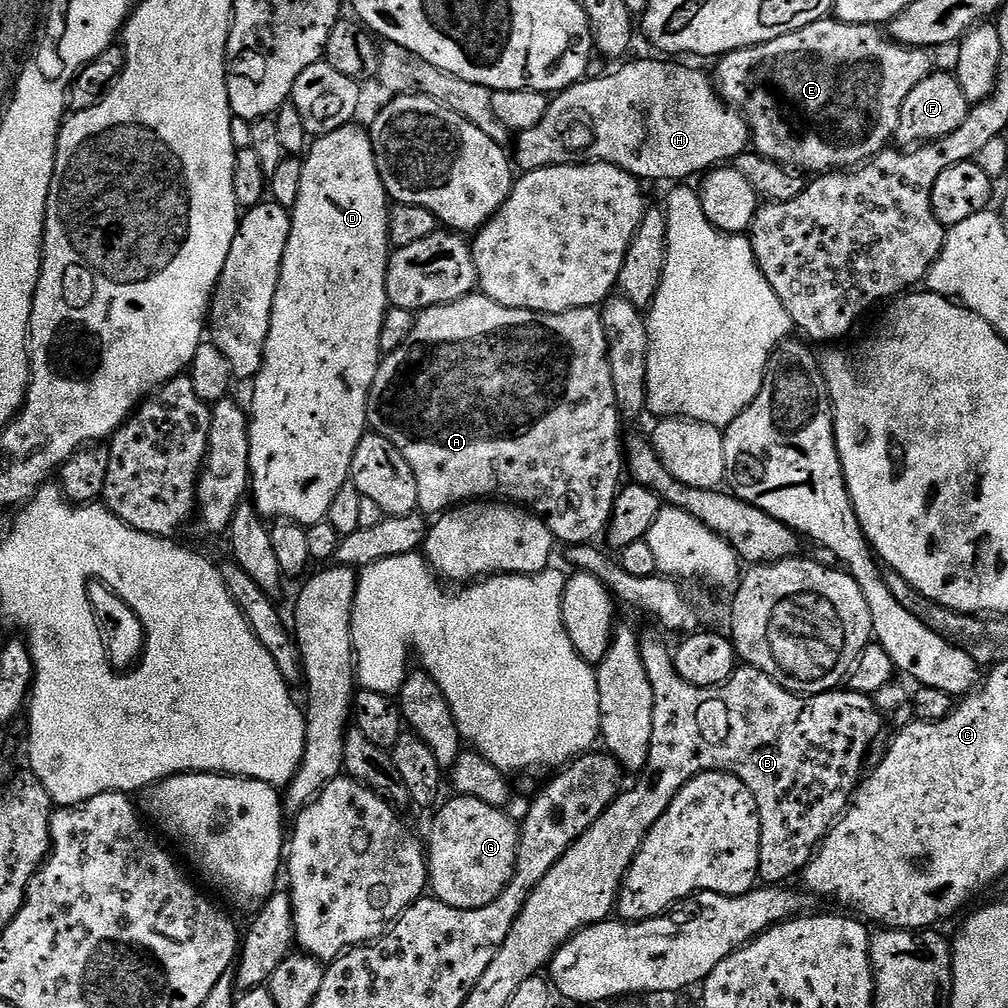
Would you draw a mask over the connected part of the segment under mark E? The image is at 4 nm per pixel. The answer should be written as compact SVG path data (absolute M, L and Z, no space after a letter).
M825 18L818 22L810 22L810 26L802 26L802 30L797 32L782 34L770 42L762 42L749 48L739 48L733 52L727 52L725 56L719 57L717 64L720 65L717 66L716 72L714 71L714 83L720 95L724 97L724 102L731 104L747 120L750 144L758 155L792 170L823 174L837 170L851 170L889 147L890 141L896 134L898 118L902 110L902 102L906 102L906 94L910 94L910 90L914 90L914 86L918 86L918 82L922 82L922 78L926 78L934 71L932 56L933 53L929 49L908 48L905 44L897 44L877 25L847 24L835 18Z

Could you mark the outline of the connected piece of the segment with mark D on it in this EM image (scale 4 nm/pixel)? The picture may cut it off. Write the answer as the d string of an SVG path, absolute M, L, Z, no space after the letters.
M353 122L334 130L330 134L313 139L306 155L303 157L302 190L298 194L298 202L290 209L292 229L286 246L286 254L282 258L282 274L278 278L278 290L274 294L274 310L270 318L270 334L266 338L266 350L260 372L254 377L252 388L252 408L248 418L250 434L250 500L255 504L260 515L276 520L293 520L296 524L311 526L327 521L330 502L334 502L334 494L349 483L352 475L352 459L354 450L358 450L358 442L369 431L368 422L368 387L374 382L374 374L378 374L378 366L382 359L380 339L382 338L382 322L390 307L386 294L386 270L390 255L388 238L388 217L390 215L390 197L382 186L382 178L378 174L376 159L372 153L372 137L367 127L359 128Z

